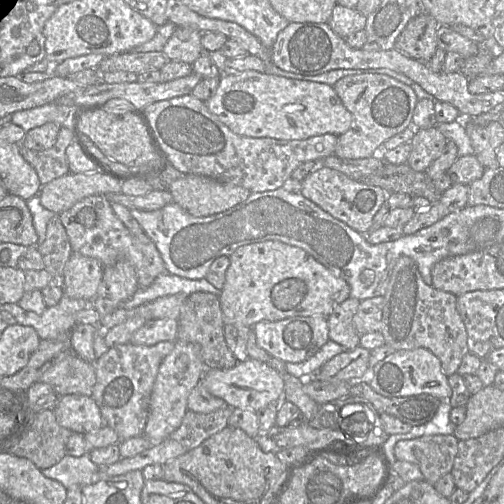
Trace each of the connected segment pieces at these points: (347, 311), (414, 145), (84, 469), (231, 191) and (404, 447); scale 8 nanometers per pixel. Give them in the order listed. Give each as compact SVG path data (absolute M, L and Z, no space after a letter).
M349 297L337 305L327 317L329 340L340 344L345 350L353 350L359 345L361 335L355 330L352 320L360 302Z
M437 127L416 129L415 135L410 141L411 152L407 160L408 165L415 171L425 172L440 156L446 142L446 137Z
M67 454L57 464L41 471L45 477L60 482L66 489L84 487L102 479L99 467L89 454L80 457Z
M194 174L182 175L172 181L167 190L176 204L195 217L226 211L251 194L242 186Z
M426 435L400 440L394 446L396 460L417 465L424 479L432 485L447 473L451 473L458 451L458 439L454 435Z

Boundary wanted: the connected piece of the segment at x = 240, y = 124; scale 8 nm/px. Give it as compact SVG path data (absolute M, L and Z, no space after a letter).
M255 70L221 75L216 93L205 104L231 131L252 138L304 140L323 134L339 136L353 123L352 114L332 86Z

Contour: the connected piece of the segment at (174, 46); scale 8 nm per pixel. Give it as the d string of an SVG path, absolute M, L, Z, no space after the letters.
M177 27L163 48L170 61L193 64L202 54L202 32L191 27Z

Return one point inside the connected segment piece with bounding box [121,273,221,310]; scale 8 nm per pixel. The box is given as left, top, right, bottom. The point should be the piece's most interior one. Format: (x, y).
(165, 284)

